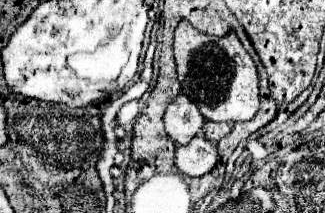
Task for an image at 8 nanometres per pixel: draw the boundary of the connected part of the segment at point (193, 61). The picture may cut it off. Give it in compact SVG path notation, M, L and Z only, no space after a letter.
M180 21L174 31L174 61L176 61L176 73L182 85L182 93L194 101L194 105L200 109L200 113L208 121L232 121L232 123L248 121L260 109L256 65L232 29L228 29L228 33L222 37L214 37L214 35L206 35L198 31L190 23Z

